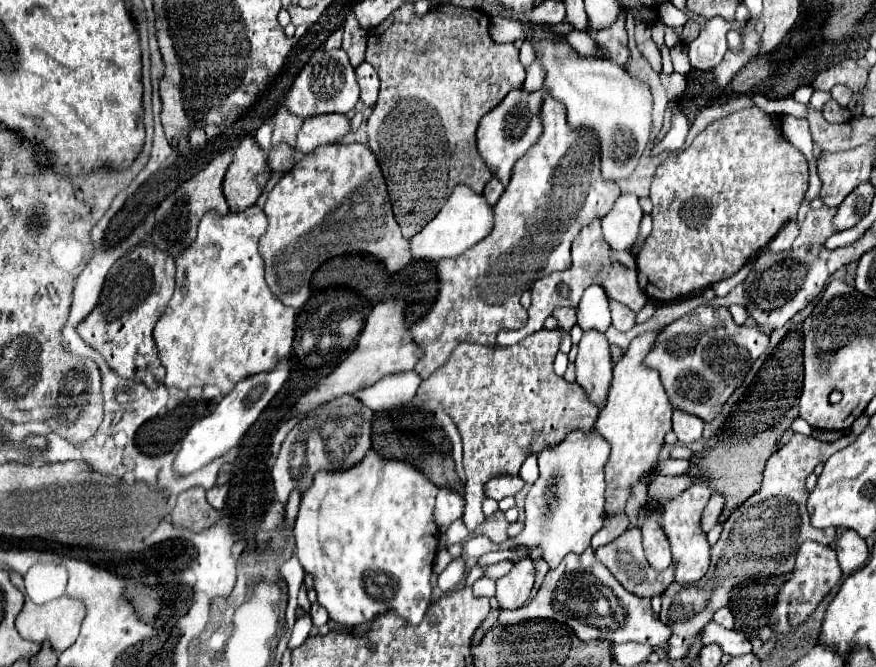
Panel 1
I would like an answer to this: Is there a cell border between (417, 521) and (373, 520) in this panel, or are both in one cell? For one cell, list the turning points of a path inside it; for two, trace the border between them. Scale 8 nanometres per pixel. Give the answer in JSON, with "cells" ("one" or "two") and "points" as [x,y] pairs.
{"cells":"one","points":[[407,529]]}

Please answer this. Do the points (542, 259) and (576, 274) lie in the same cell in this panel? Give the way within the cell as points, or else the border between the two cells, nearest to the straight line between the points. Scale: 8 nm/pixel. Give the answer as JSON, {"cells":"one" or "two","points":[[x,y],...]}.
{"cells":"two","points":[[531,290],[531,287],[544,276],[550,275],[555,271],[567,270],[570,267],[572,242],[583,227],[593,222]]}

